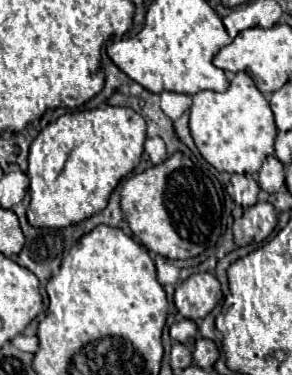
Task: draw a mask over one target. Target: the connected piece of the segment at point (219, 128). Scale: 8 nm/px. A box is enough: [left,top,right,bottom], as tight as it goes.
[190,71,276,175]

